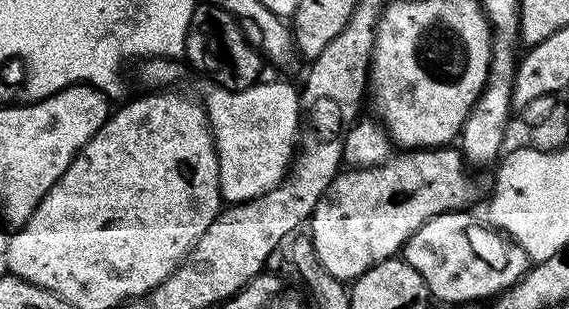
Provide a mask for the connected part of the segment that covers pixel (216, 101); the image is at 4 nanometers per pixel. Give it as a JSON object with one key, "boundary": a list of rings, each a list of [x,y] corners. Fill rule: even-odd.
{"boundary":[[[262,81],[246,90],[228,90],[213,84],[203,97],[219,160],[221,197],[226,203],[257,198],[273,190],[289,173],[302,129],[301,100],[298,87],[289,83],[292,81],[281,81],[285,82]]]}

